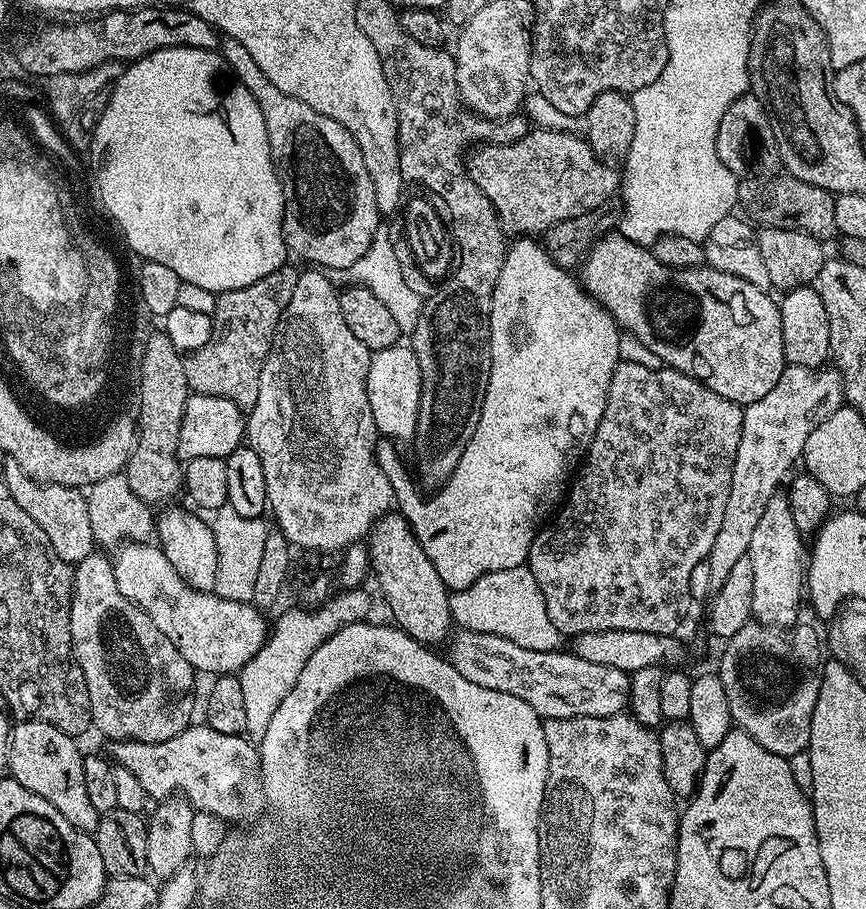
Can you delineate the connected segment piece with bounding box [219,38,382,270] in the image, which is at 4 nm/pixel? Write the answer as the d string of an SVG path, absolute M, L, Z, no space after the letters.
M227 38L221 39L219 51L222 53L224 62L231 70L232 75L235 76L238 82L242 82L242 86L246 86L246 90L250 90L250 94L254 94L254 102L258 102L258 110L262 110L262 118L266 122L266 134L270 142L270 154L280 179L280 185L284 191L282 227L287 251L291 255L293 252L294 255L301 256L304 260L309 260L312 263L309 265L315 266L320 270L354 266L354 262L358 262L358 258L362 258L362 254L366 254L366 250L370 250L371 243L374 242L375 231L382 224L382 217L378 210L378 201L374 196L374 182L370 182L370 173L366 170L366 162L362 162L362 150L358 150L358 142L354 142L350 130L346 130L346 126L334 122L334 118L326 118L326 114L318 114L318 110L310 110L310 106L306 106L306 102L298 102L298 98L290 98L290 94L282 94L282 90L278 90L278 86L274 86L274 82L270 82L270 78L266 78L266 74L262 74L262 69L258 66L258 62L254 62L254 58L250 58L250 53L247 52L246 46L242 46L242 42L234 42Z

